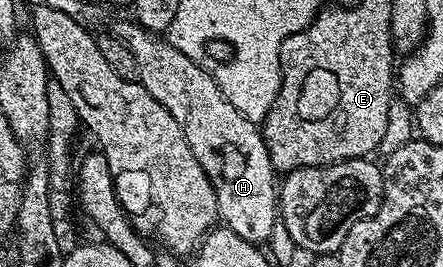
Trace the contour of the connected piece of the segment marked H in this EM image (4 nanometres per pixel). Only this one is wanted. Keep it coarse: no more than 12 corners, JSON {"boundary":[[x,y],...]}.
{"boundary":[[127,20],[138,83],[184,130],[221,223],[265,245],[280,213],[261,127],[169,39]]}

